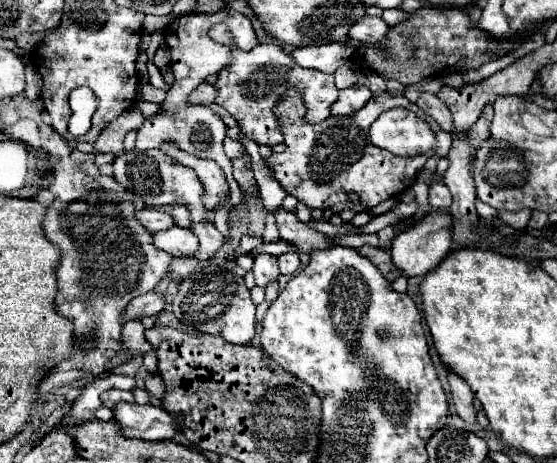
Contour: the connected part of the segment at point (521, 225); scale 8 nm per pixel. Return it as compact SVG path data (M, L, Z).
M522 209L519 211L501 211L499 212L500 219L506 222L508 226L515 230L522 230L526 227L528 221L531 218L532 211L530 209Z

